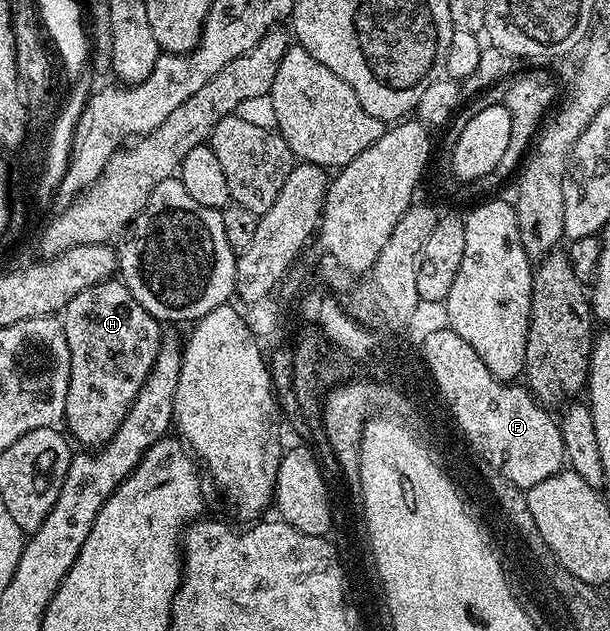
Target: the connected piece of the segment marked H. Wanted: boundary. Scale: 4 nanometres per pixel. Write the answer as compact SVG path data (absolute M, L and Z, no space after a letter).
M121 281L97 283L84 289L84 293L76 293L76 297L72 297L72 301L68 301L68 305L60 312L60 318L64 337L68 337L68 353L70 354L68 401L64 427L75 444L83 443L86 446L83 448L94 449L114 434L118 424L130 411L132 401L140 393L156 361L156 353L164 338L163 328L158 320L153 319L148 313L148 309L144 309L144 305L140 305L140 301L132 297L126 284Z

